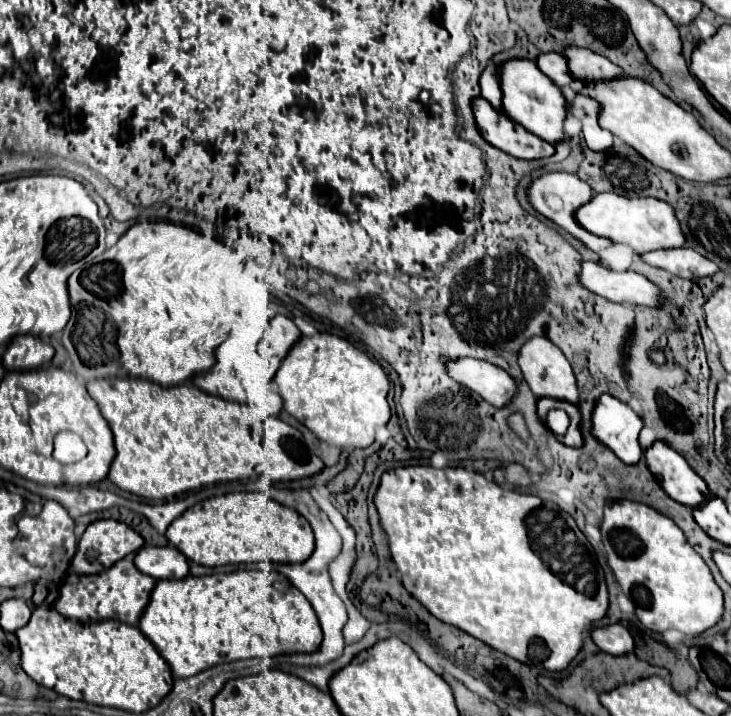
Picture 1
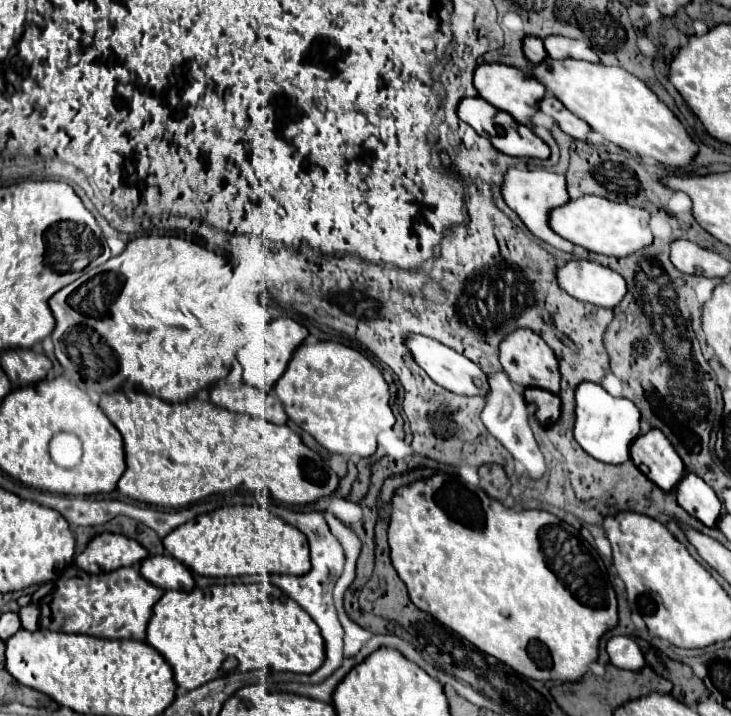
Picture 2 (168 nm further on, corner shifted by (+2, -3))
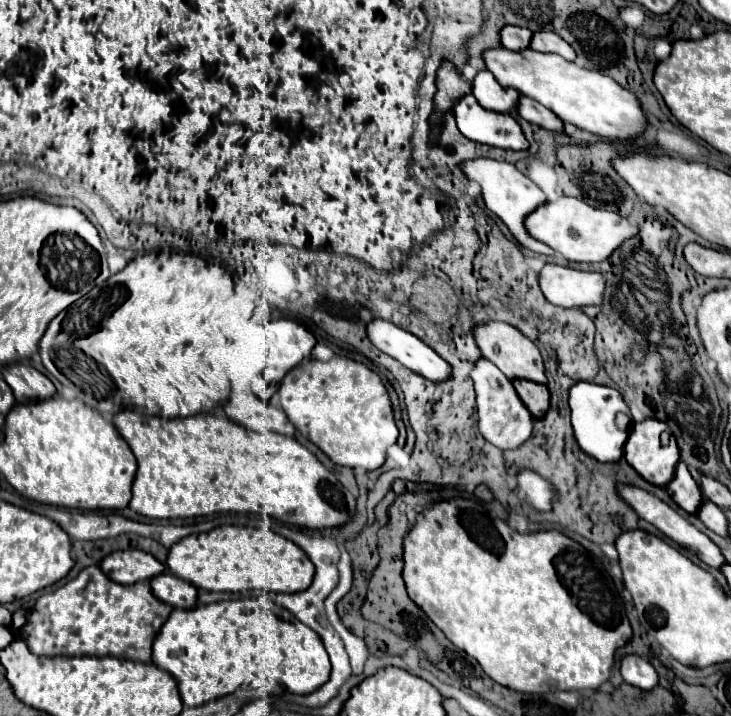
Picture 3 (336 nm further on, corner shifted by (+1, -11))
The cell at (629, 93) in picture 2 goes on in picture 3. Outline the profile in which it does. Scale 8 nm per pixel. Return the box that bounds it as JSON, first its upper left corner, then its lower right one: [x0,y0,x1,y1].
[482,47,646,139]

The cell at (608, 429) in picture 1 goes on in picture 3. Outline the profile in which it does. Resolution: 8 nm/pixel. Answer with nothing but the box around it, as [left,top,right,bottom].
[568,381,628,463]

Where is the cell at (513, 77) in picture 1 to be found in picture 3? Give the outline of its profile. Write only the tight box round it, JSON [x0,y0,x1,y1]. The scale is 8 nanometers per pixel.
[472,71,520,113]

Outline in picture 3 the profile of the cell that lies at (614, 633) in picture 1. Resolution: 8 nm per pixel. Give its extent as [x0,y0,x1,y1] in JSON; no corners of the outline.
[620,655,658,691]

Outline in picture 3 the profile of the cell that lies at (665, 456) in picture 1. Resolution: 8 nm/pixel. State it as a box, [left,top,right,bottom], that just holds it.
[624,419,678,487]

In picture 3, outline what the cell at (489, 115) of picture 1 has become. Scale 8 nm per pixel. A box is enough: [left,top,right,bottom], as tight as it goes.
[454,95,528,151]

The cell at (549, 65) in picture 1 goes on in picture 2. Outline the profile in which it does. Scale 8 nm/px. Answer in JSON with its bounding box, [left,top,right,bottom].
[523,39,547,63]

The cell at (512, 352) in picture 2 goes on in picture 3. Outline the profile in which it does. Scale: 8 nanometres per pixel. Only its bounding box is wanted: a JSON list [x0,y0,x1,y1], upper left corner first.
[472,321,546,383]

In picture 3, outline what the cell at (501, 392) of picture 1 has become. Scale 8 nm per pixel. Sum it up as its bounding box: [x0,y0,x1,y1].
[366,319,452,383]

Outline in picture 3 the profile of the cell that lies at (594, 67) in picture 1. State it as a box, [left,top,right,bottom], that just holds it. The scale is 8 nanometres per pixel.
[530,31,576,61]

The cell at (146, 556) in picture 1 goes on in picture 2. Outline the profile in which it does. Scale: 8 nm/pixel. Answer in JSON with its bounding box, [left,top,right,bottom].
[139,555,195,591]

